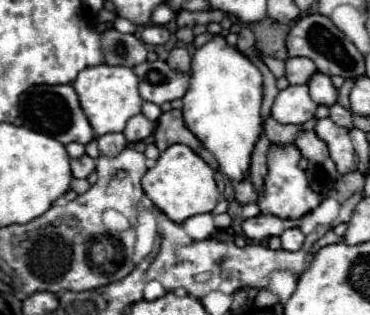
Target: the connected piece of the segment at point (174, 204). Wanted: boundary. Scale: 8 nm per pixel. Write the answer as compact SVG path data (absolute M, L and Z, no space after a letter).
M179 143L171 145L159 155L155 167L143 175L141 185L145 195L159 207L159 211L163 211L175 223L183 223L185 219L199 213L211 213L219 201L213 169L187 145Z

